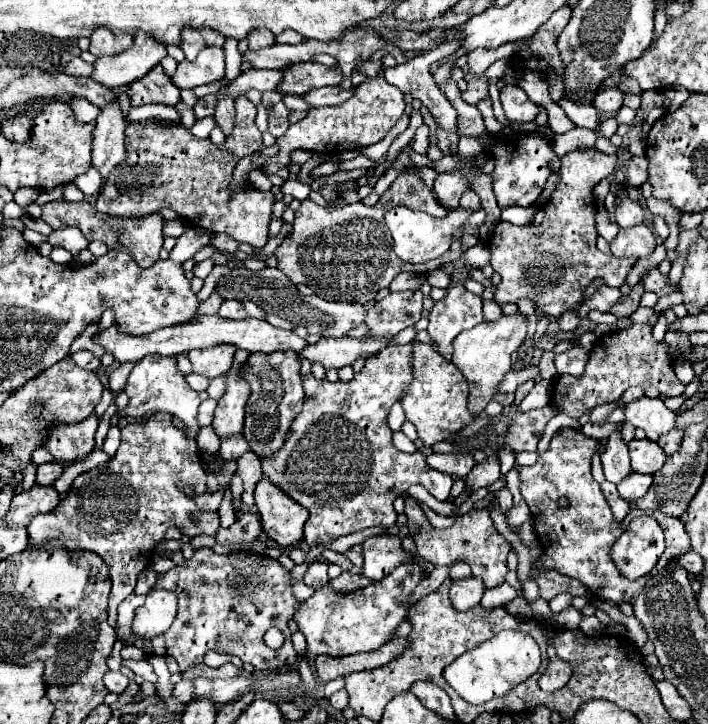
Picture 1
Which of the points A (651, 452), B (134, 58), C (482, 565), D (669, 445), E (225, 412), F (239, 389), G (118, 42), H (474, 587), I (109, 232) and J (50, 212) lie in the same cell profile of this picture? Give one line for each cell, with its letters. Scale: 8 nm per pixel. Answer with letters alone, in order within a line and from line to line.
A
B
C
D
E F
G
H
I J

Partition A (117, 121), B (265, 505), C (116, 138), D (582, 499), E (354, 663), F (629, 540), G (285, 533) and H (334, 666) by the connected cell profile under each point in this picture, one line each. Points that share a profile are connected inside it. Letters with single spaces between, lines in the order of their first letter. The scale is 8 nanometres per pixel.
A C
B G
D
E H
F

